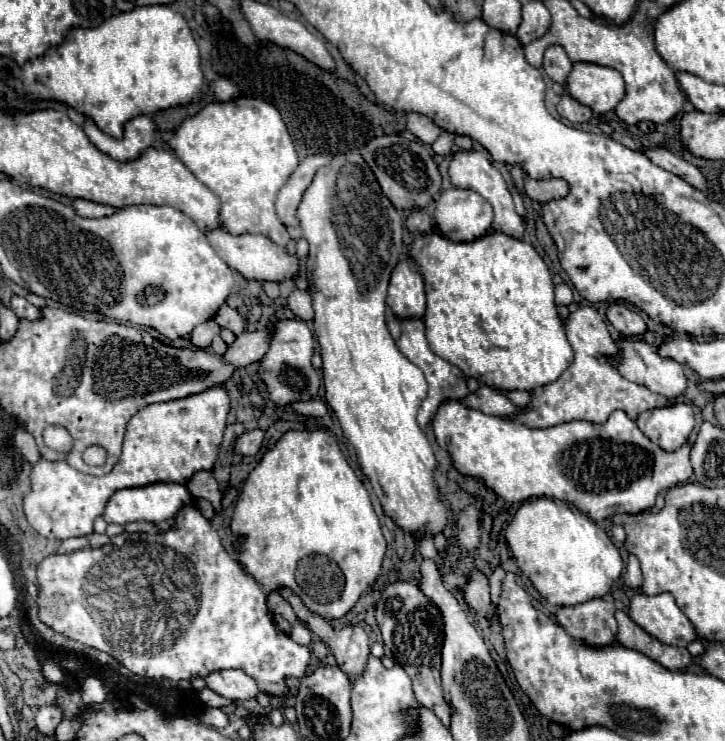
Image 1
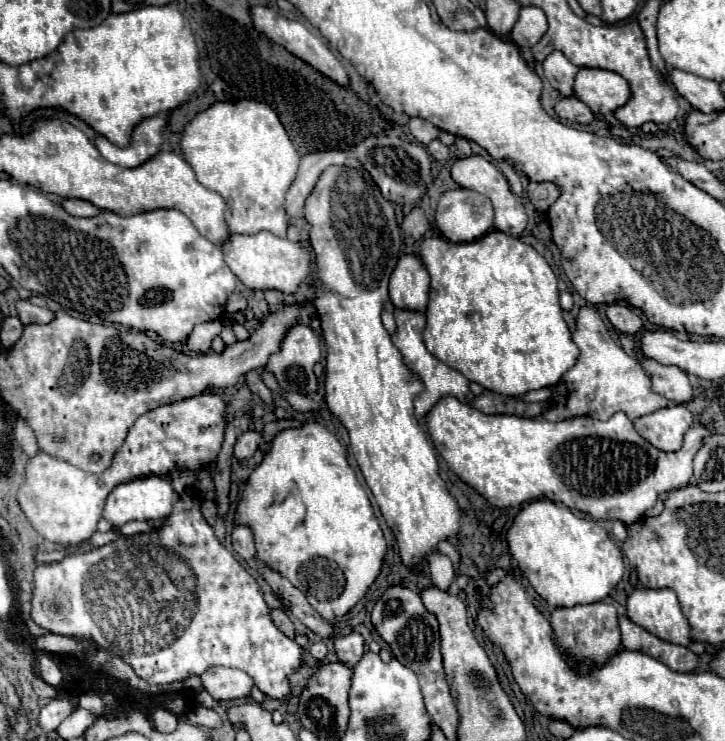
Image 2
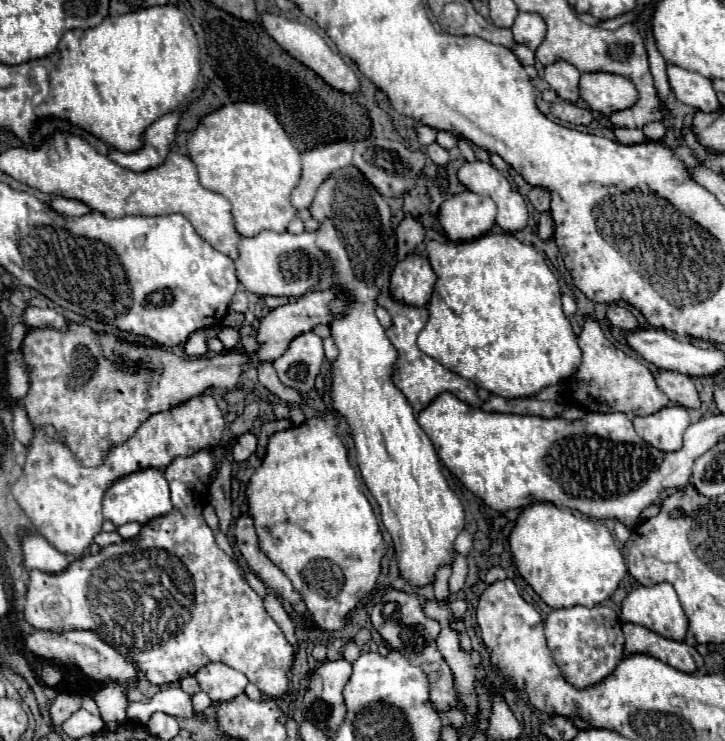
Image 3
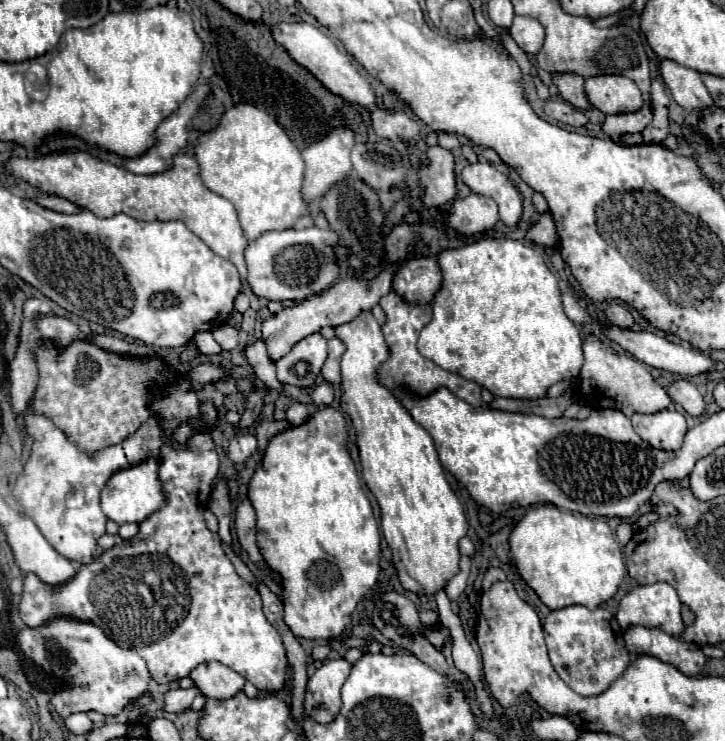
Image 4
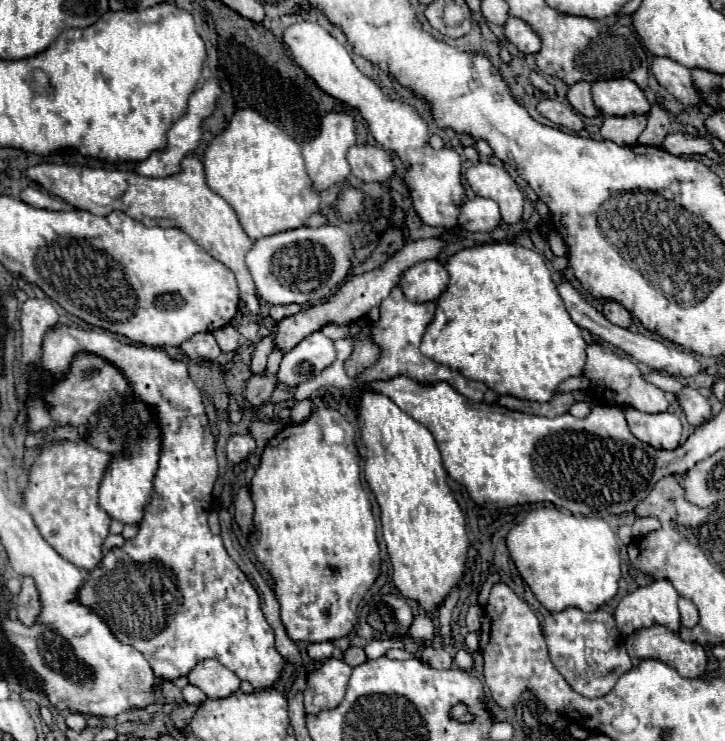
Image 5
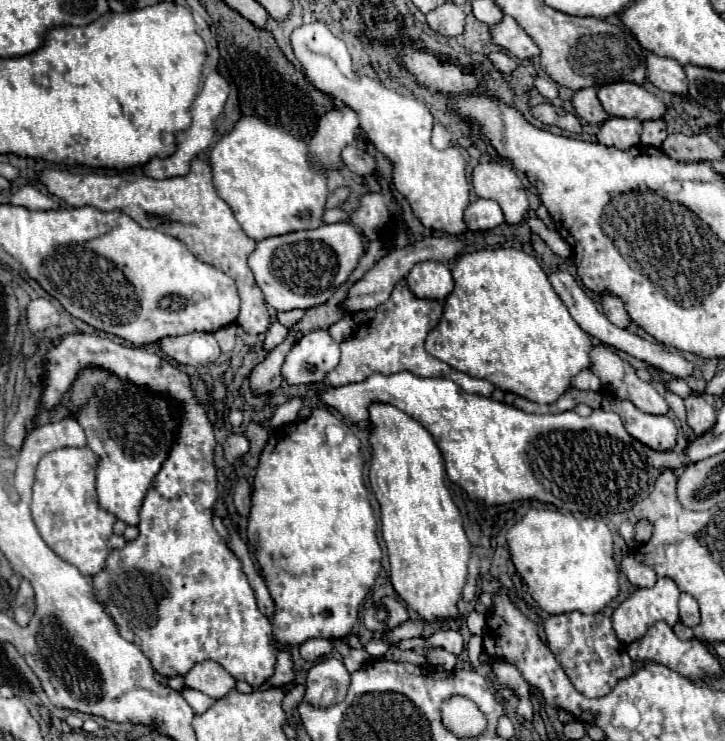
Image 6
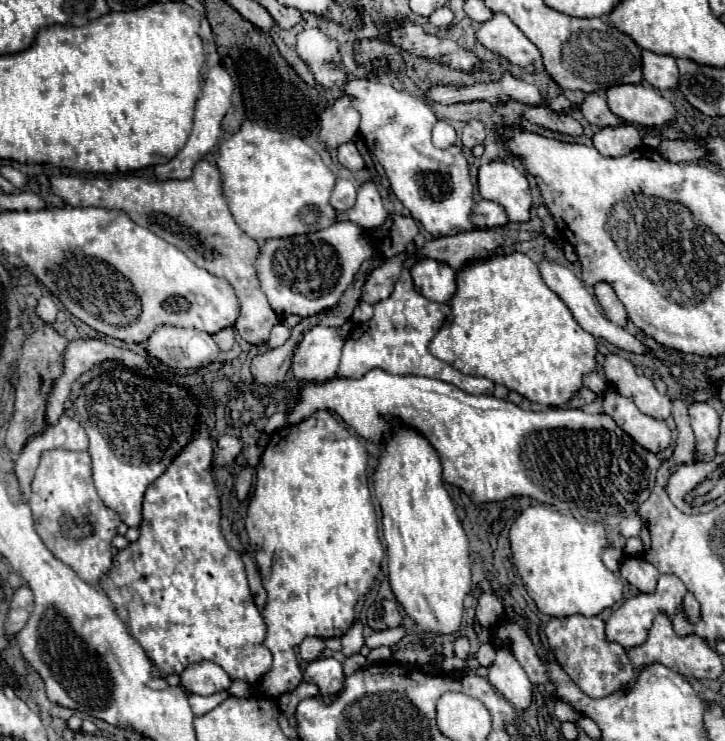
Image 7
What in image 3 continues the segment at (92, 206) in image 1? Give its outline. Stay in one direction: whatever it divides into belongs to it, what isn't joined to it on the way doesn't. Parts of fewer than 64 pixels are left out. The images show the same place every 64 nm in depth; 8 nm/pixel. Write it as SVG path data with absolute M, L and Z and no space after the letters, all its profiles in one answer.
M56 198L54 202L50 202L50 206L52 206L56 212L66 214L66 216L84 216L84 214L92 212L84 202L70 200L70 198Z

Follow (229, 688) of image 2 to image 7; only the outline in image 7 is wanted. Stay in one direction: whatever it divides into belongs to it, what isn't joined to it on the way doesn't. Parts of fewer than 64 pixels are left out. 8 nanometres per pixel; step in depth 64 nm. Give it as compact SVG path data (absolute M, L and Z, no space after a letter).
M196 662L192 666L188 666L182 674L182 686L192 692L192 694L200 694L200 696L210 696L222 690L228 690L232 680L230 676L214 662Z

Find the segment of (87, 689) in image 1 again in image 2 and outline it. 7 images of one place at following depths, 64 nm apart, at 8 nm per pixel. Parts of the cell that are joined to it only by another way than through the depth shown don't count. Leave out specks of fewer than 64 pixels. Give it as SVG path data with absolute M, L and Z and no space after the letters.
M86 692L80 696L80 706L90 710L94 716L100 716L104 712L104 700L98 692Z

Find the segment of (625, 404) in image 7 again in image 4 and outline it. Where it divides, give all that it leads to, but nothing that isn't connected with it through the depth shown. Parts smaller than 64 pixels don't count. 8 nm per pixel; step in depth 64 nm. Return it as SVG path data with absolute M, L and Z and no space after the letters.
M662 410L650 416L634 414L632 426L650 446L660 450L678 450L688 430L686 416L676 410Z

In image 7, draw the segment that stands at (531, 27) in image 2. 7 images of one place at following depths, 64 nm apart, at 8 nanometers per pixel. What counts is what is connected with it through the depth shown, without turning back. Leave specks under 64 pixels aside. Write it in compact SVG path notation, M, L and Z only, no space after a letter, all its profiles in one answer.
M500 12L494 14L492 20L482 24L482 28L476 32L476 38L482 46L492 50L494 54L500 54L502 58L520 68L526 68L536 58L540 58L538 48L506 14Z

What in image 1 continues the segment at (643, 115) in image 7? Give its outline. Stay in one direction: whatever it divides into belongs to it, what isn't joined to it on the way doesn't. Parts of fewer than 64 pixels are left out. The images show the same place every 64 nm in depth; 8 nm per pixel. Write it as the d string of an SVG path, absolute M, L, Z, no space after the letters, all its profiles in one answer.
M576 62L566 80L568 94L598 114L614 110L624 98L624 80L616 68Z

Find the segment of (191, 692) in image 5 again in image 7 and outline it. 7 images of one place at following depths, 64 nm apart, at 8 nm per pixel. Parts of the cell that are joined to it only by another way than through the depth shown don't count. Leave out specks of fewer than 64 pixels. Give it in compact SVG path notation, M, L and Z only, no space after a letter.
M216 692L216 694L212 694L212 696L190 694L188 700L190 700L190 708L192 708L192 712L194 712L196 716L200 716L200 714L206 714L208 710L216 708L226 696L228 696L228 692Z

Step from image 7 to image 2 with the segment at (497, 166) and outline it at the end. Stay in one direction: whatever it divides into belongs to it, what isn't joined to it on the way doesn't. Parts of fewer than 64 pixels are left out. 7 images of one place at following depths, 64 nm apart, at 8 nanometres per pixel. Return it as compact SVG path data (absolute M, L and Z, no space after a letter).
M472 154L472 156L464 156L464 158L456 160L456 162L452 164L452 170L450 170L450 172L452 172L452 180L454 180L458 186L470 188L470 190L480 192L480 194L484 194L486 198L490 198L490 202L494 204L494 212L496 212L496 220L494 220L494 228L496 228L496 230L500 230L500 232L504 232L504 234L508 234L508 236L520 236L520 234L522 234L522 230L526 228L526 222L528 222L526 212L524 212L524 206L522 206L522 202L512 194L508 180L504 178L504 174L502 174L492 162L488 162L488 160L486 160L484 156L480 156L480 154Z

